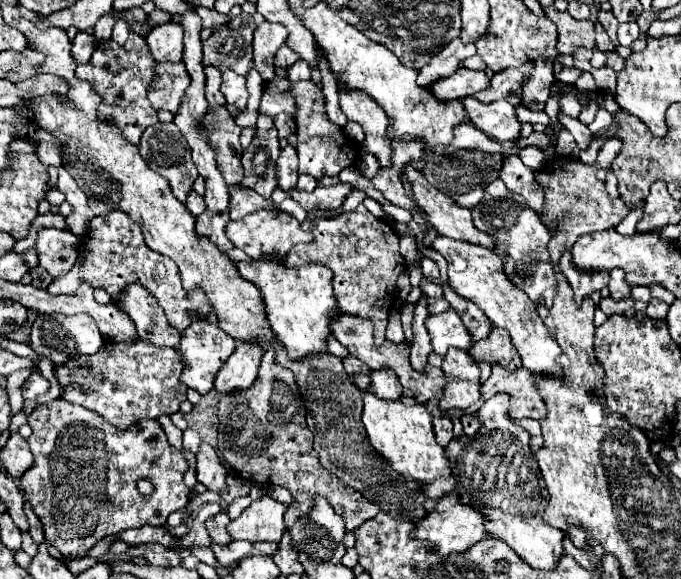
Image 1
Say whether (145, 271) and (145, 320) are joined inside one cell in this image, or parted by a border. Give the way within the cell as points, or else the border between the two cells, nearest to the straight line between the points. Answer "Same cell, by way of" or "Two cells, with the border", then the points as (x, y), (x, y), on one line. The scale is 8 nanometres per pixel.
Two cells, with the border (126, 290), (131, 285), (140, 285), (143, 289), (146, 289), (151, 294), (151, 297), (157, 300), (157, 305), (160, 305), (165, 317)

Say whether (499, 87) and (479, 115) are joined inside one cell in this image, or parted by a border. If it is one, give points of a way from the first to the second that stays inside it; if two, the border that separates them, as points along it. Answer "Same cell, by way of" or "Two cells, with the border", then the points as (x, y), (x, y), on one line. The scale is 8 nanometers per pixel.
Two cells, with the border (474, 95), (474, 98), (483, 103), (505, 99), (505, 101), (508, 101), (515, 107)

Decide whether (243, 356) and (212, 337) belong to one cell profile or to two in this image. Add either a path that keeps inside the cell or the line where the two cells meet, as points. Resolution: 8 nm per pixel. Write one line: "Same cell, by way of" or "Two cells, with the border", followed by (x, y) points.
Two cells, with the border (213, 389), (216, 376), (219, 374), (219, 371), (222, 369), (222, 366), (226, 364), (228, 358), (230, 358), (230, 356), (234, 353), (235, 341)

